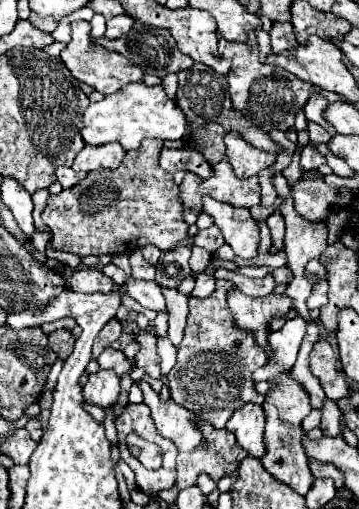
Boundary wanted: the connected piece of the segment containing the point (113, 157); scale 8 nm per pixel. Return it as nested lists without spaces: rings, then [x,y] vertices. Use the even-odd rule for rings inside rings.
[[[113,142],[113,144],[103,144],[103,146],[91,146],[85,144],[85,148],[75,156],[73,162],[73,170],[81,170],[81,172],[91,172],[91,170],[99,170],[99,168],[117,168],[121,164],[125,156],[125,150]]]

